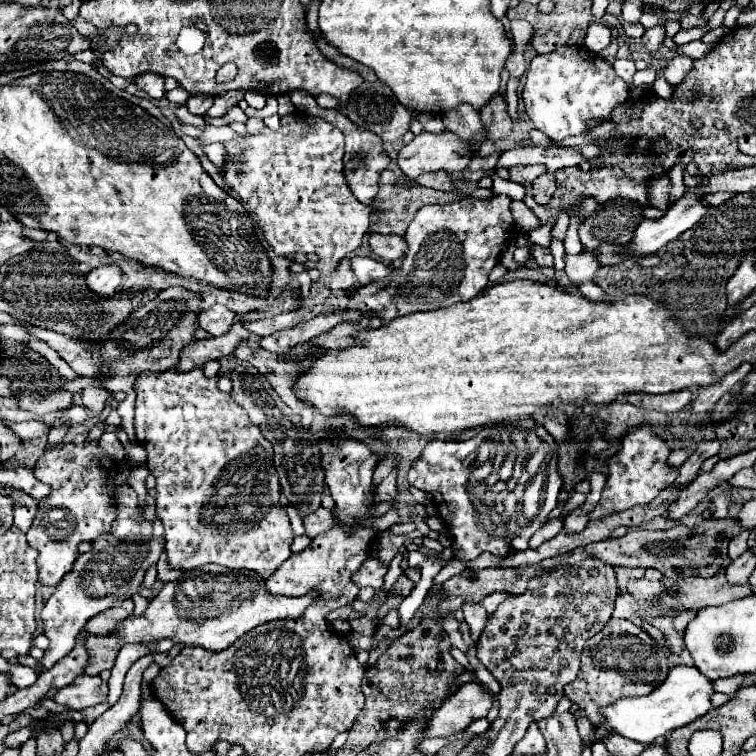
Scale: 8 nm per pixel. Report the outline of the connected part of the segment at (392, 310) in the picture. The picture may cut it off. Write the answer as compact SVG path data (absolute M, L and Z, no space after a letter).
M492 194L490 198L468 196L452 204L422 206L406 230L408 252L392 262L394 274L386 282L362 286L348 302L346 310L320 314L314 320L302 322L290 330L274 332L260 340L260 346L274 354L288 354L296 344L308 342L312 336L328 332L344 320L360 320L362 314L376 314L384 320L394 320L420 310L446 308L456 302L466 302L478 296L488 286L490 270L500 260L500 252L514 230L510 210L512 198L506 194Z

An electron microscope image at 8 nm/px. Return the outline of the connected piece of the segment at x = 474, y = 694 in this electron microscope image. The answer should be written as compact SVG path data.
M462 684L430 718L424 736L448 736L452 732L464 730L470 722L484 718L492 706L492 696L488 690L478 684Z

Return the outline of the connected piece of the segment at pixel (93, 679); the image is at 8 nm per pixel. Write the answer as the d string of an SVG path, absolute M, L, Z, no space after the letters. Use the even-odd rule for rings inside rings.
M80 674L72 684L58 690L54 702L64 704L72 710L82 710L104 702L106 694L108 694L108 682L104 682L100 676Z

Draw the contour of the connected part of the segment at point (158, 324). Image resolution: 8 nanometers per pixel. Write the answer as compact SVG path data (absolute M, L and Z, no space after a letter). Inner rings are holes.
M172 286L162 290L156 298L148 300L144 306L136 308L130 318L114 328L114 332L102 342L92 344L88 340L76 340L52 330L32 328L32 334L38 340L50 344L80 376L96 376L100 370L106 372L110 366L114 378L110 380L108 390L112 392L128 392L136 380L136 376L144 370L168 370L178 364L178 356L186 344L192 342L192 336L198 326L198 310L202 304L202 294L192 292L182 286Z

